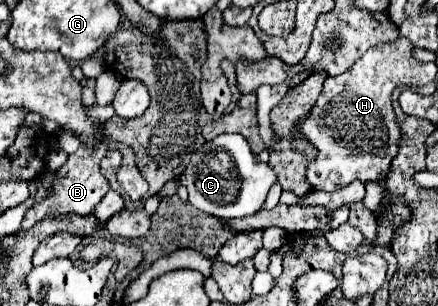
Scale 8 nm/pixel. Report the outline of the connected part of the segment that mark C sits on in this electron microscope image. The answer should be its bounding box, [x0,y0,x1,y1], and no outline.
[179,134,277,220]

